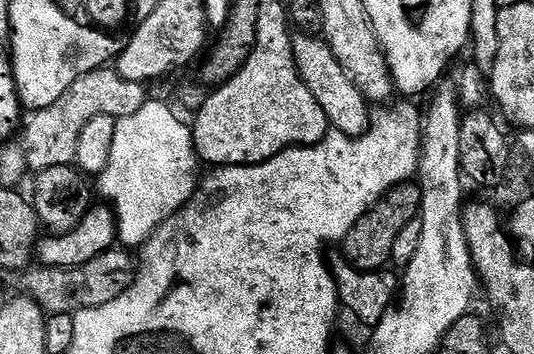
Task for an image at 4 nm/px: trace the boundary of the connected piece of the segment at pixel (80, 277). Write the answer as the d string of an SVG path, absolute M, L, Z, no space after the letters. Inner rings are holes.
M113 248L102 252L102 256L94 256L90 264L82 264L78 268L37 265L19 275L20 286L24 289L21 291L26 292L27 297L38 303L48 316L58 313L75 316L79 310L110 304L110 300L122 296L122 292L126 292L136 283L138 262L127 253L131 254L127 249Z

